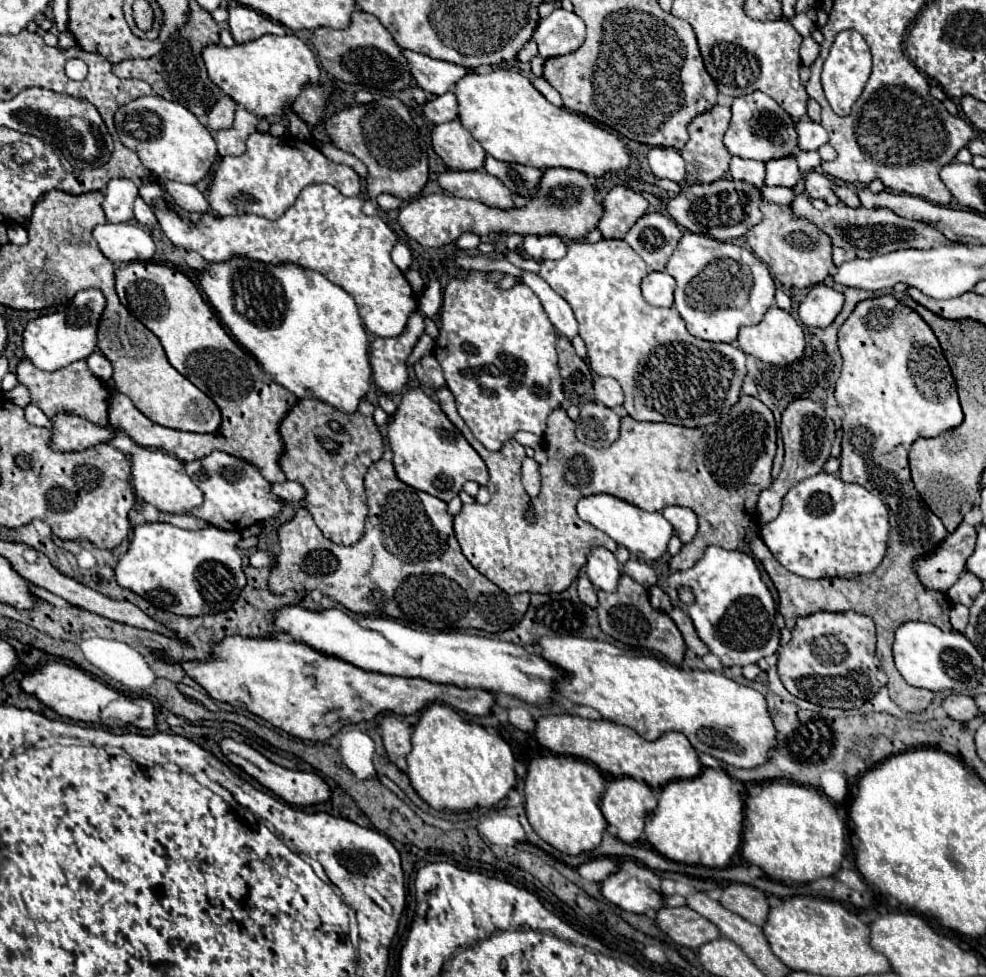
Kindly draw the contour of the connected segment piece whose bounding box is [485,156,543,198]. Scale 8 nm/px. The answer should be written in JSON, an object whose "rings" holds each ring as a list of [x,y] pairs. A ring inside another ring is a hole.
{"rings":[[[491,156],[485,158],[485,170],[491,176],[499,178],[511,190],[511,194],[519,194],[519,196],[525,196],[525,198],[535,196],[539,180],[543,176],[543,170],[539,170],[539,168],[499,162]]]}

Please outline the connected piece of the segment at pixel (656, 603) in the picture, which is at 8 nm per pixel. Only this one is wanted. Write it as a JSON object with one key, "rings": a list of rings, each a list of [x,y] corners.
{"rings":[[[653,586],[653,588],[649,590],[649,600],[651,600],[651,606],[653,606],[655,610],[659,610],[659,612],[667,612],[667,614],[669,614],[669,612],[673,610],[667,594],[665,594],[659,586]]]}

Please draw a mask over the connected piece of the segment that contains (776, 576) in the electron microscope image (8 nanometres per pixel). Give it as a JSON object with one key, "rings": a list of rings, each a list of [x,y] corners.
{"rings":[[[879,296],[879,298],[869,298],[863,300],[855,306],[851,316],[843,322],[839,328],[839,352],[843,356],[843,368],[841,376],[835,384],[835,398],[839,406],[843,408],[843,452],[841,452],[841,470],[839,476],[843,482],[859,482],[865,486],[869,492],[879,494],[879,498],[887,504],[889,508],[889,542],[887,542],[887,554],[881,560],[881,564],[869,572],[869,574],[859,574],[855,578],[821,578],[821,580],[809,580],[801,578],[797,574],[791,574],[787,568],[783,568],[777,558],[767,550],[765,542],[755,536],[749,544],[753,556],[763,564],[767,570],[771,582],[775,584],[779,592],[779,614],[785,618],[785,624],[789,630],[795,628],[795,618],[797,616],[809,616],[815,612],[847,612],[853,610],[857,614],[869,616],[875,626],[877,626],[877,658],[879,658],[879,668],[887,674],[889,682],[889,696],[891,700],[907,712],[923,712],[931,700],[933,692],[925,688],[915,688],[903,682],[903,676],[899,670],[895,670],[893,658],[891,658],[891,638],[895,630],[909,620],[925,620],[929,624],[935,624],[943,632],[951,630],[949,624],[949,610],[951,602],[949,598],[939,592],[939,590],[929,590],[919,582],[919,576],[913,568],[913,562],[929,556],[935,552],[935,548],[947,538],[947,530],[943,522],[927,508],[923,498],[913,486],[911,474],[909,474],[909,460],[907,452],[909,446],[917,438],[927,438],[927,436],[939,436],[945,430],[957,428],[963,422],[963,411],[959,402],[955,378],[951,376],[949,364],[943,356],[943,350],[939,346],[937,336],[929,328],[929,324],[909,306],[899,302],[895,296]]]}

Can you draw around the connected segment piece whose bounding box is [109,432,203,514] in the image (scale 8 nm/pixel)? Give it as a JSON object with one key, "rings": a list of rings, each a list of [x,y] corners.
{"rings":[[[123,432],[115,434],[115,438],[109,440],[109,444],[113,448],[129,454],[131,468],[133,468],[135,494],[141,500],[157,506],[161,512],[167,512],[167,514],[189,514],[195,506],[199,506],[203,502],[203,492],[187,476],[183,464],[175,456],[171,456],[167,452],[161,452],[161,450],[149,450],[149,448],[135,446],[131,442],[131,438],[127,438],[127,434],[123,434]]]}

